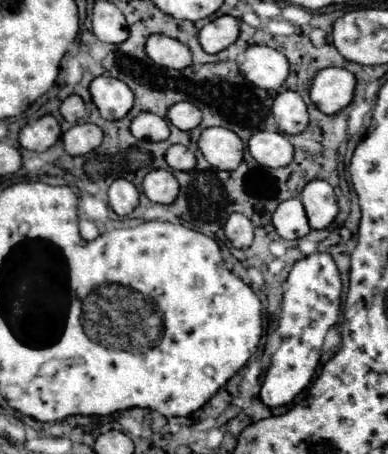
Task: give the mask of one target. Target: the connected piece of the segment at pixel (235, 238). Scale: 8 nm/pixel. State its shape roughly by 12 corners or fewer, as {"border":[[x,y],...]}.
{"border":[[231,214],[225,234],[235,248],[253,242],[253,224],[243,214]]}

